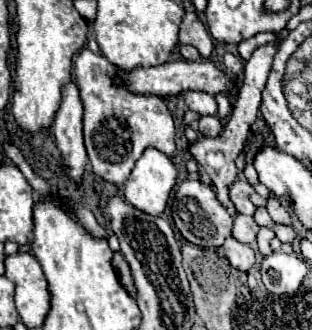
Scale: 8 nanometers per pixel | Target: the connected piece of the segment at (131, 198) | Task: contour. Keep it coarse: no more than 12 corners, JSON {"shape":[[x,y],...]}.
{"shape":[[148,148],[124,184],[124,198],[144,214],[160,216],[176,168]]}

